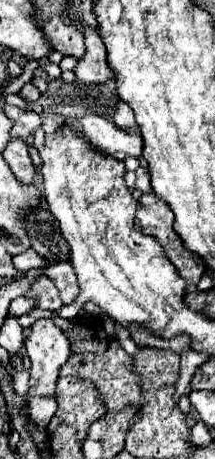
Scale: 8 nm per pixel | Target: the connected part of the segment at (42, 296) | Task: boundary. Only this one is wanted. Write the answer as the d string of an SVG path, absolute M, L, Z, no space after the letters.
M46 275L39 277L25 296L34 299L36 305L42 309L58 311L63 306L58 289L54 287L54 283Z

